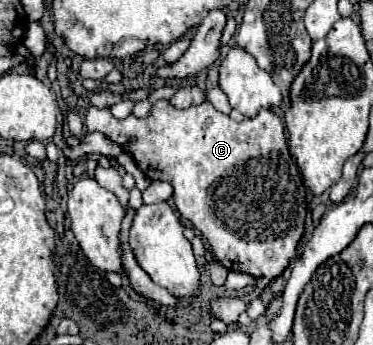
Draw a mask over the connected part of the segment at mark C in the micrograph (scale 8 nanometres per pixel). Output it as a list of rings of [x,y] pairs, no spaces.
[[[158,100],[150,108],[146,118],[130,114],[124,120],[116,120],[110,108],[88,106],[84,114],[88,132],[100,132],[118,146],[128,144],[128,154],[148,180],[164,180],[174,188],[172,200],[182,218],[186,218],[208,242],[214,258],[228,270],[244,272],[254,278],[278,278],[284,268],[294,260],[296,246],[304,232],[306,220],[306,188],[300,178],[298,166],[292,160],[284,136],[282,120],[262,108],[254,118],[242,122],[218,112],[210,102],[198,106],[176,108],[168,100]]]

